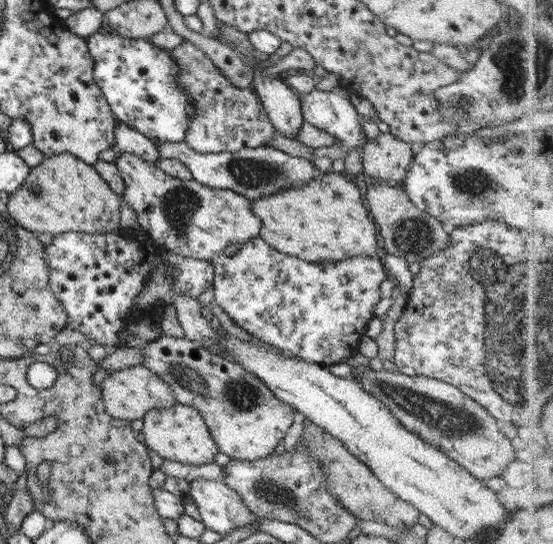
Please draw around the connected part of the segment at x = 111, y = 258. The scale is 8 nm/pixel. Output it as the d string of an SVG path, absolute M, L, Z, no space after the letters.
M120 229L100 234L66 231L52 237L44 245L44 259L50 289L67 315L66 327L87 335L99 345L118 347L120 330L146 316L133 301L142 291L150 273L160 265L175 268L171 299L178 294L196 297L210 287L213 278L212 263L208 260L182 258L153 243L147 236L141 237Z

